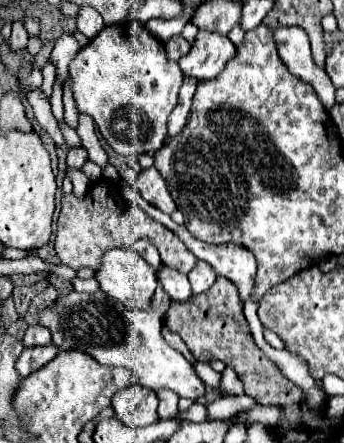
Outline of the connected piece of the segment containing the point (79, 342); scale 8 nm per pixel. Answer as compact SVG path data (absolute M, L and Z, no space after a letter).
M159 282L152 299L152 307L148 311L126 311L122 303L110 299L102 291L96 293L70 291L66 297L58 297L52 305L40 309L38 325L50 329L52 343L60 351L82 351L102 365L126 367L148 389L166 387L178 393L180 397L188 399L204 397L204 383L196 375L194 367L160 335L162 315L166 311L164 307L168 305L170 297L166 295Z

